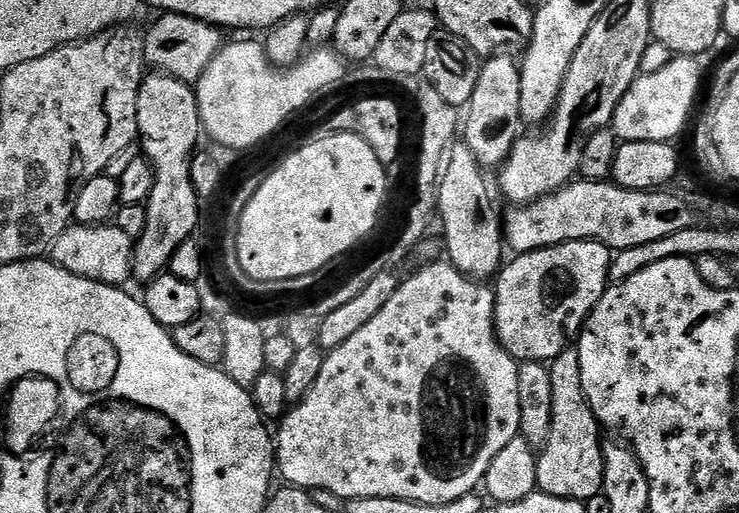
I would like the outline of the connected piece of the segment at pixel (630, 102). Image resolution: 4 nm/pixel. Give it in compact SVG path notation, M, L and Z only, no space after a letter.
M677 55L658 74L639 75L626 90L618 110L614 110L610 128L616 134L617 141L623 142L662 142L675 141L675 136L684 132L688 119L693 119L692 107L696 104L696 95L700 92L699 59Z

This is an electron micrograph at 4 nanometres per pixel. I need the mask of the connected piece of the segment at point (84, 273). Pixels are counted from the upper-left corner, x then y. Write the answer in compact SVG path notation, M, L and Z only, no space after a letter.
M73 223L67 230L53 242L50 249L50 259L60 268L70 270L70 274L78 274L87 280L93 280L99 284L108 284L111 288L119 288L127 285L127 280L133 279L132 274L132 250L134 237L116 228L115 223L107 224L78 224Z

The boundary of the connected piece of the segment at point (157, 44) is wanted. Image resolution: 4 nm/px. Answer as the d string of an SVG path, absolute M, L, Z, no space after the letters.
M166 12L155 17L152 29L147 29L144 38L144 63L149 69L164 72L187 84L196 85L202 78L206 66L220 53L222 35L219 27L205 20L183 16L177 12Z

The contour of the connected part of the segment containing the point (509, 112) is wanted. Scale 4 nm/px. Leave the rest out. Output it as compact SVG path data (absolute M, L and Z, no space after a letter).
M493 54L483 61L478 86L474 86L474 94L466 105L466 115L462 120L463 143L467 144L484 170L499 169L522 135L520 70L517 61L508 56L511 55Z

